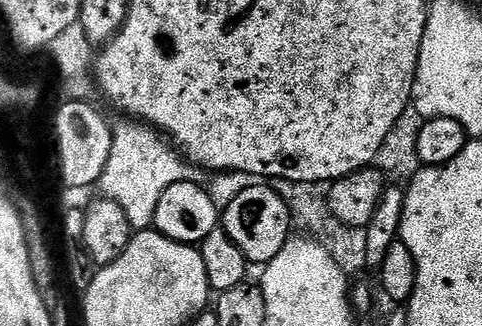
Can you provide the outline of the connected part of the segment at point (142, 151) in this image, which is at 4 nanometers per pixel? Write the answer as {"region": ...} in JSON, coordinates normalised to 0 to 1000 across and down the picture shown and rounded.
{"region":[[[255,362],[247,383],[237,383],[226,497],[218,497],[218,521],[201,577],[214,586],[207,592],[220,610],[243,620],[243,632],[259,644],[259,669],[268,669],[274,702],[305,706],[320,690],[334,595],[378,552],[402,555],[405,537],[407,518],[382,488],[340,408],[315,393],[311,380]]]}

